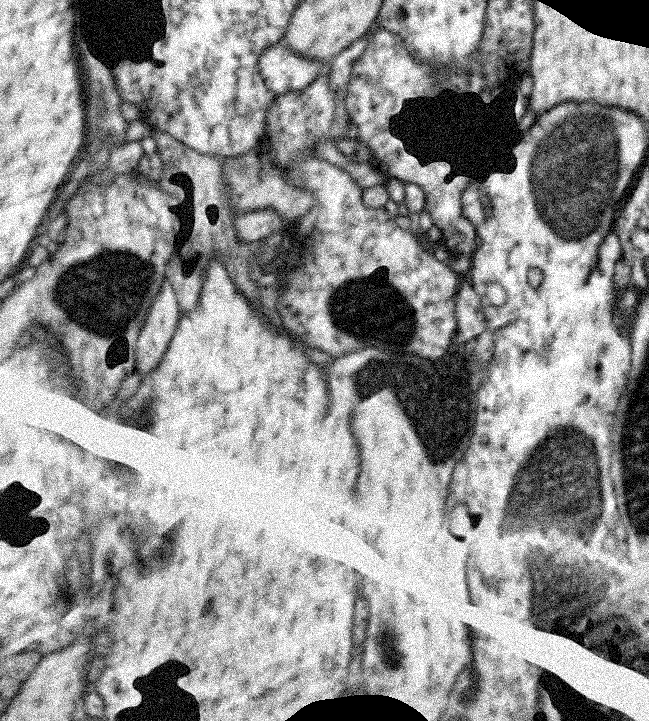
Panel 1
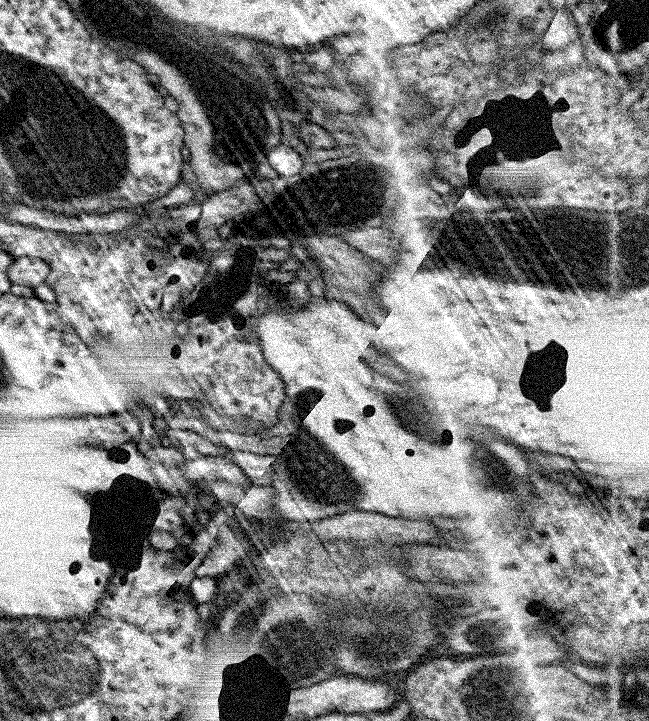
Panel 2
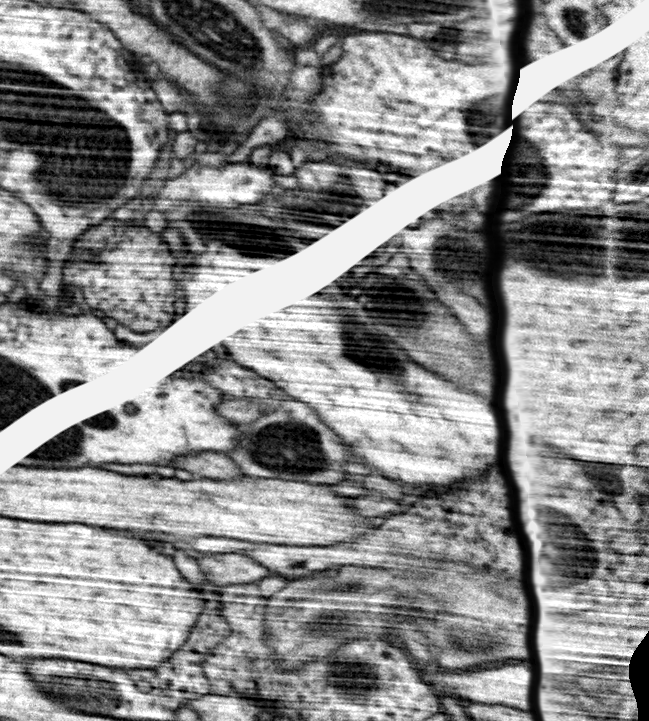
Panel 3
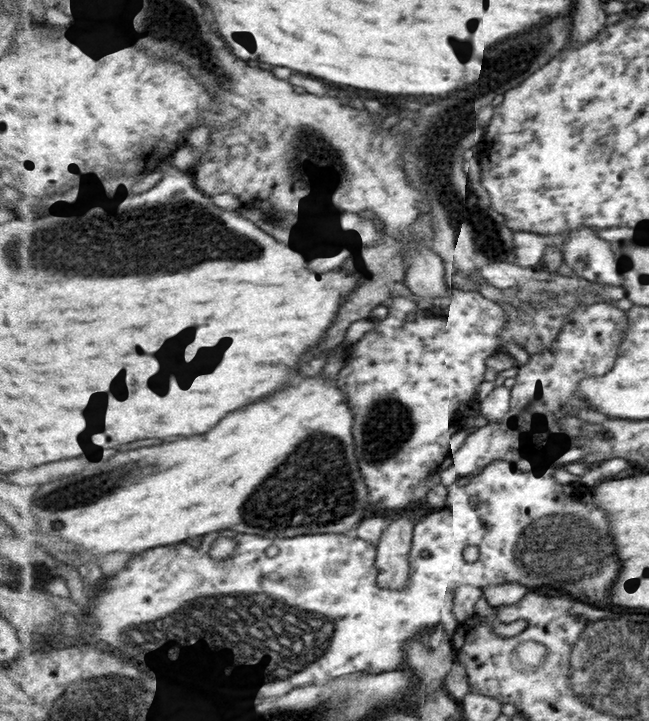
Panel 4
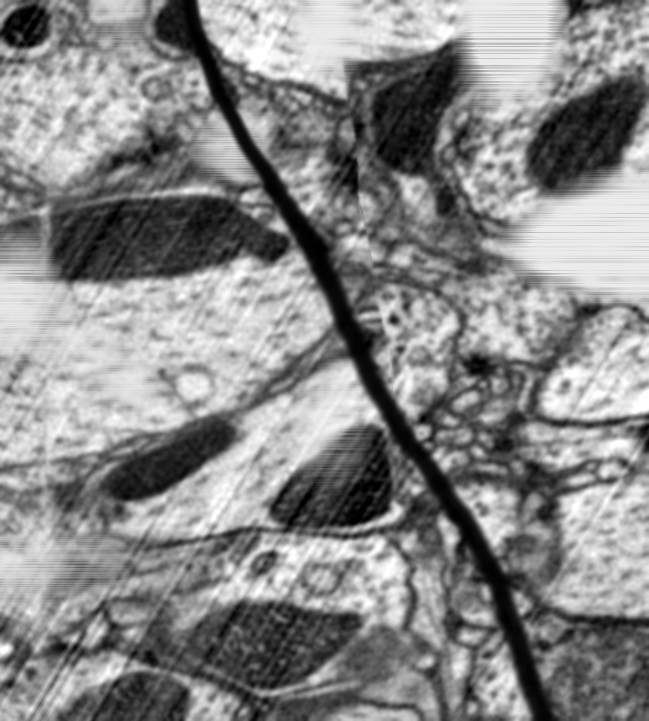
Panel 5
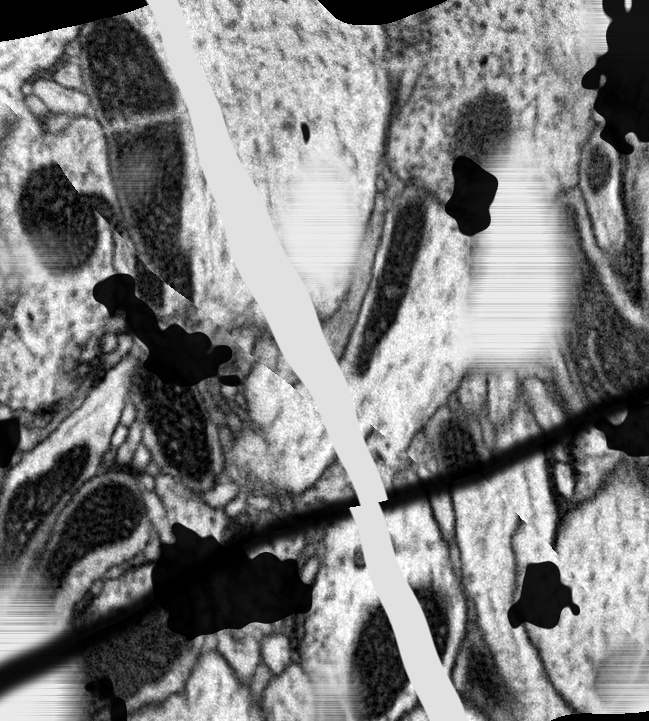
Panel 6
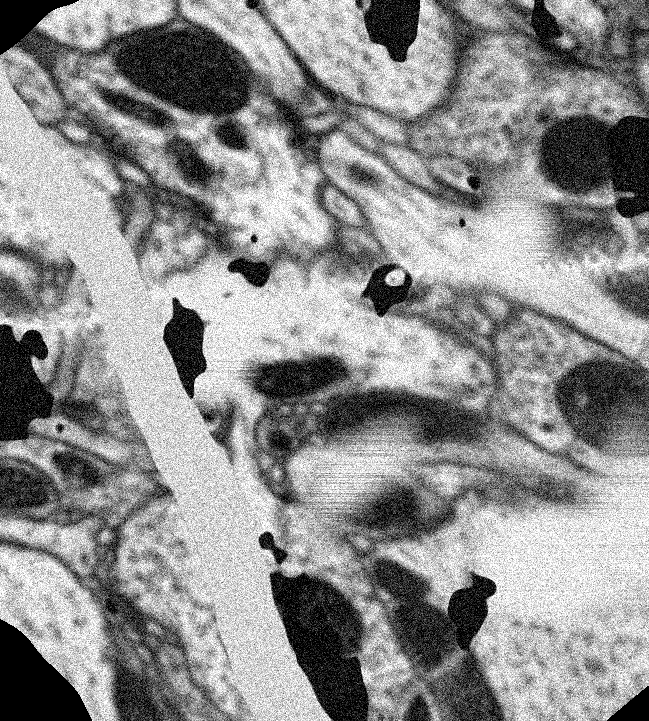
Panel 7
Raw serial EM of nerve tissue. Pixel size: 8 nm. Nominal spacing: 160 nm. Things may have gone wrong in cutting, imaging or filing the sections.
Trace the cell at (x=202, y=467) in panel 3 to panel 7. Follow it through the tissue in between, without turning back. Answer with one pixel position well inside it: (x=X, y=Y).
(x=339, y=204)

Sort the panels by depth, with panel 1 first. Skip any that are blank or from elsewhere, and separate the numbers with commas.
1, 4, 5, 2, 6, 3, 7

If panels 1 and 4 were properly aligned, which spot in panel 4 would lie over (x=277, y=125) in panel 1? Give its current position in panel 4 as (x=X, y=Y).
(x=530, y=250)

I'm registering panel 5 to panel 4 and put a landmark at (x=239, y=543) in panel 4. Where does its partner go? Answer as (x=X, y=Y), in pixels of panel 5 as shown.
(x=260, y=542)

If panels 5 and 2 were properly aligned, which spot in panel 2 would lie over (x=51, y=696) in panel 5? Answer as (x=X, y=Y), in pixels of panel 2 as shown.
(x=601, y=703)

